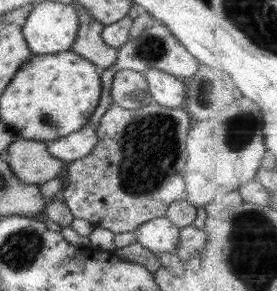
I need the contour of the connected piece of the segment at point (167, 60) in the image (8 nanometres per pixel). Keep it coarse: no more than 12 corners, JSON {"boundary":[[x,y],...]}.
{"boundary":[[158,23],[117,49],[115,64],[100,71],[102,94],[86,125],[98,126],[113,104],[119,70],[150,67],[180,80],[199,60]]}

